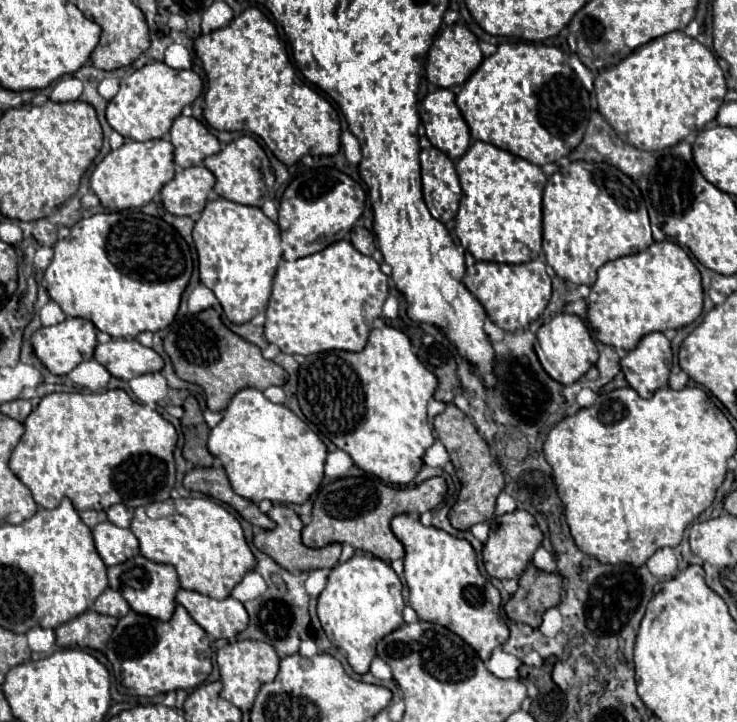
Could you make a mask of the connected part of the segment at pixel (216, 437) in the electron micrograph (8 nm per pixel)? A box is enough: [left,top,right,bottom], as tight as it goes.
[207,388,327,504]

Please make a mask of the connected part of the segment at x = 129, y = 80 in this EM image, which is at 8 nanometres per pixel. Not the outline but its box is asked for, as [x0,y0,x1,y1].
[107,62,203,140]

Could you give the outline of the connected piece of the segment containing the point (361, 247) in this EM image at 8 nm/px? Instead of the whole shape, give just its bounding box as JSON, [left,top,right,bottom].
[351,228,375,256]

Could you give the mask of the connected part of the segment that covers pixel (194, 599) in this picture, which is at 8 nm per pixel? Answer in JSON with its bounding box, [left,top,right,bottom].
[175,590,249,638]

